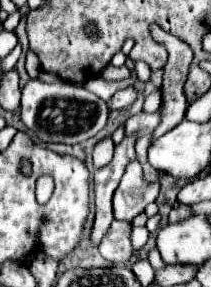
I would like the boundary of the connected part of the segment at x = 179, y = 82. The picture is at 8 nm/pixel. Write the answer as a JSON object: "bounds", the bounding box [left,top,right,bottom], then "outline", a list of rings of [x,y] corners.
{"bounds":[151,31,193,143],"outline":[[[155,31],[155,39],[159,39],[169,53],[169,61],[163,67],[163,85],[161,85],[161,123],[151,133],[151,143],[177,127],[185,119],[185,111],[189,107],[187,97],[183,93],[183,85],[187,81],[189,65],[193,61],[193,49],[187,43],[181,43],[173,35],[163,35],[163,31]]]}

